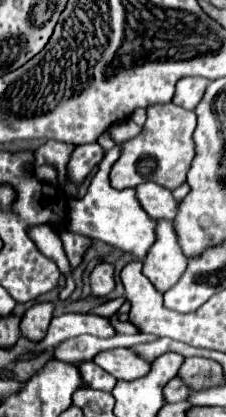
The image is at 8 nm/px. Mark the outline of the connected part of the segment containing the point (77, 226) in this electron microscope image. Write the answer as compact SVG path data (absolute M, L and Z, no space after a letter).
M115 144L105 154L103 162L99 164L97 174L91 180L89 192L83 198L69 200L69 222L67 224L69 224L69 230L73 230L73 232L101 240L113 248L119 248L119 250L129 252L129 254L137 256L139 260L143 260L147 256L149 248L153 246L153 242L157 240L157 236L155 236L157 222L145 214L145 210L141 208L141 204L135 196L135 190L115 190L109 184L109 170L117 162L119 156L121 156L121 144Z

